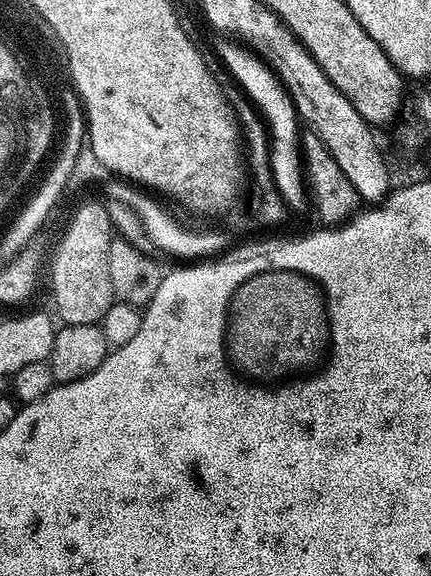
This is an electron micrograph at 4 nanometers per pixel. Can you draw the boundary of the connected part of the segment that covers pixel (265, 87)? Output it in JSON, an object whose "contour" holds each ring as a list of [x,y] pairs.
{"contour":[[[218,37],[214,51],[222,55],[230,75],[243,87],[245,98],[254,104],[268,128],[268,162],[274,174],[274,183],[285,199],[287,208],[307,206],[308,187],[304,182],[304,160],[300,154],[300,120],[294,109],[294,102],[286,91],[286,86],[278,80],[278,75],[263,56],[249,46],[238,41],[230,41],[226,47],[225,38]]]}

